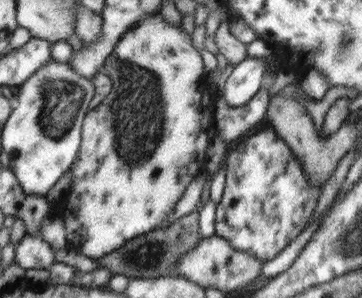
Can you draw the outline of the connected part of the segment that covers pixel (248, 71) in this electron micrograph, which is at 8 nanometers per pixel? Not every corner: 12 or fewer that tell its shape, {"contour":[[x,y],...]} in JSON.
{"contour":[[262,58],[233,66],[221,96],[230,106],[244,105],[260,89],[268,70]]}

